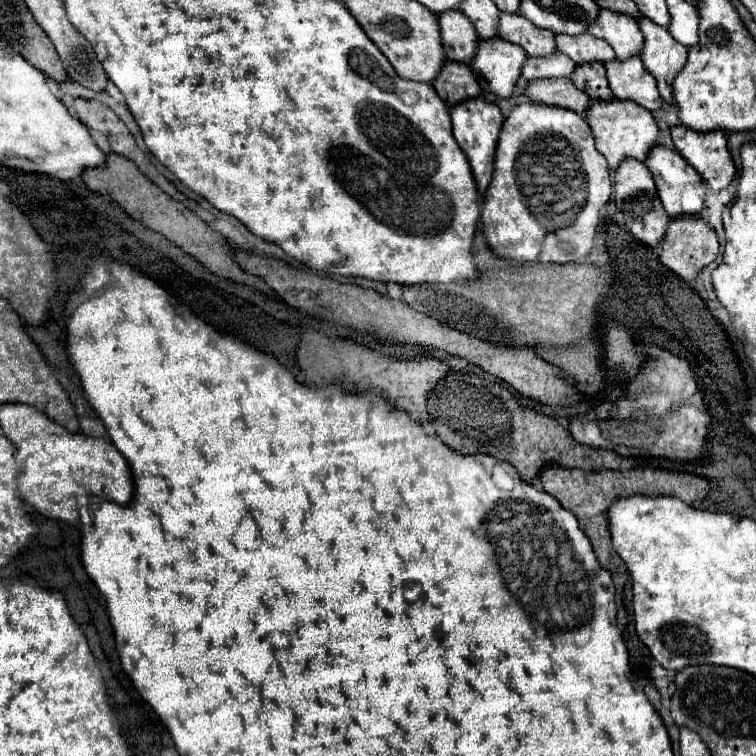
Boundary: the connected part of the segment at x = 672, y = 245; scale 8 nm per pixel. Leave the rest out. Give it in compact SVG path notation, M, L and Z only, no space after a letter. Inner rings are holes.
M679 219L679 223L671 221L661 245L663 245L663 251L661 251L659 261L687 283L693 283L697 279L699 271L705 265L709 265L711 261L715 261L717 251L719 251L717 235L715 235L713 227L709 223L705 223L703 219Z

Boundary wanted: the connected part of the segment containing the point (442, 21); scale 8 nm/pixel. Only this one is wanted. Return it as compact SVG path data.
M447 11L439 15L439 27L447 59L471 65L479 45L479 35L473 23L461 11Z

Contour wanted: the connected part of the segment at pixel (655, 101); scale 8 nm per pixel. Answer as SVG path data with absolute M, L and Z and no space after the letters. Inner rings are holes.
M639 57L607 63L605 69L615 99L633 101L649 111L659 111L663 107L663 99L657 91L657 81L643 67Z

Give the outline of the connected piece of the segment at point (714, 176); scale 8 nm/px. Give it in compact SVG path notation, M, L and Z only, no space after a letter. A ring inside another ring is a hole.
M685 125L671 127L675 149L681 157L703 177L711 191L723 191L735 177L735 163L727 147L727 133L723 129L699 133Z

